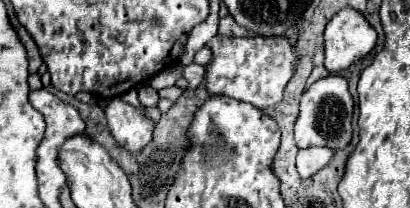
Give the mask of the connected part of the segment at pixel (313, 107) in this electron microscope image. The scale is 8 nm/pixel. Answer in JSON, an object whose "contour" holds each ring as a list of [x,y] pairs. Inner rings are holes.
{"contour":[[[328,75],[324,79],[318,79],[310,89],[306,89],[302,103],[300,103],[300,115],[296,121],[296,145],[300,149],[306,147],[328,147],[332,151],[348,147],[352,141],[352,113],[354,113],[354,99],[348,91],[348,81],[342,75]]]}

